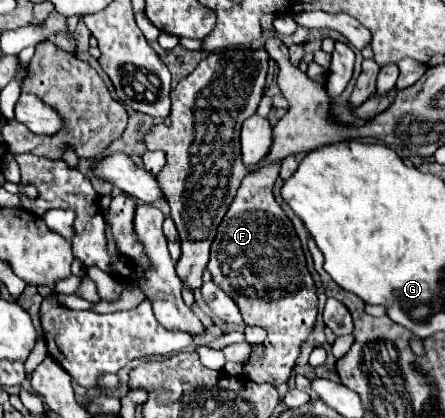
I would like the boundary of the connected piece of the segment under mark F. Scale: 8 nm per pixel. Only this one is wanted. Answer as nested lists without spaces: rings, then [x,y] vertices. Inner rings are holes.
[[[280,163],[266,165],[254,173],[248,173],[238,187],[238,193],[234,201],[230,203],[220,227],[218,235],[210,249],[210,261],[206,265],[206,271],[212,275],[212,281],[238,305],[244,323],[246,325],[260,325],[268,331],[268,337],[264,341],[266,353],[258,361],[256,367],[244,367],[244,375],[250,377],[254,383],[270,383],[274,387],[288,381],[296,359],[300,357],[302,343],[308,339],[308,335],[314,331],[316,315],[318,315],[318,295],[314,279],[306,267],[304,251],[300,245],[300,239],[294,231],[294,225],[286,217],[286,213],[280,209],[272,195],[274,181],[278,177]]]

